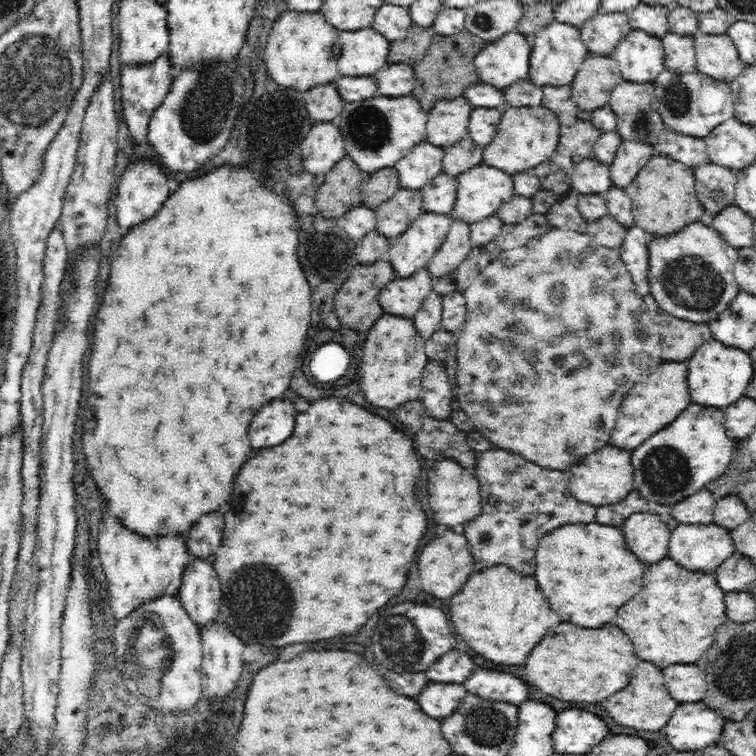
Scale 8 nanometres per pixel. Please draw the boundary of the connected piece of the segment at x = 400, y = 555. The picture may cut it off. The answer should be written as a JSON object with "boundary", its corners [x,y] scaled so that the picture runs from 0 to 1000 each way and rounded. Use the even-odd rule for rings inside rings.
{"boundary":[[[423,526],[423,529],[410,532],[410,540],[392,550],[389,577],[373,590],[344,595],[341,603],[331,606],[320,616],[320,622],[315,624],[315,632],[310,635],[310,651],[302,661],[304,672],[296,680],[296,685],[299,685],[296,712],[294,712],[291,725],[283,730],[280,743],[295,783],[287,821],[302,827],[312,837],[312,841],[320,845],[323,853],[341,849],[347,854],[365,854],[365,857],[373,857],[378,852],[392,852],[392,849],[431,847],[431,844],[447,841],[447,839],[471,839],[474,831],[479,831],[484,825],[484,820],[503,802],[508,802],[516,791],[529,786],[529,780],[540,765],[540,754],[550,735],[553,714],[563,704],[561,669],[558,669],[558,661],[550,659],[550,653],[556,653],[556,646],[558,646],[558,640],[556,640],[553,603],[550,603],[545,582],[534,571],[524,569],[513,556],[503,553],[500,548],[492,548],[492,545],[481,542],[479,537],[471,537],[455,526]],[[381,611],[384,611],[386,622],[381,622],[381,624],[365,622],[365,614],[378,616]]]}

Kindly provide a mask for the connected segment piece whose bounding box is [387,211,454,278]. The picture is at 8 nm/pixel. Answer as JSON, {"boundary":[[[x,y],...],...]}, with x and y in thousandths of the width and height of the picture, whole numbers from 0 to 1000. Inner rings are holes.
{"boundary":[[[562,279],[553,288],[549,288],[542,295],[542,299],[536,306],[532,306],[532,310],[516,319],[512,341],[519,348],[526,368],[540,368],[552,357],[565,354],[569,343],[590,317],[599,291],[601,286],[598,284]]]}

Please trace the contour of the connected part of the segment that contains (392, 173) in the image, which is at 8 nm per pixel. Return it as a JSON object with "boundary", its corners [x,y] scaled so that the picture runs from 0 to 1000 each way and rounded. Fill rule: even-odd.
{"boundary":[[[524,221],[504,222],[495,230],[483,233],[478,257],[480,271],[497,275],[511,263],[519,262],[529,247]]]}

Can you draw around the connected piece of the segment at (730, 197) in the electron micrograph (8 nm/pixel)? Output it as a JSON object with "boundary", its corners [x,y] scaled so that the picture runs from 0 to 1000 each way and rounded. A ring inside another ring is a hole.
{"boundary":[[[939,214],[925,217],[917,224],[917,228],[921,230],[921,257],[923,258],[931,278],[934,278],[934,280],[931,280],[933,291],[940,292],[942,286],[955,280],[960,272],[972,267],[972,243],[975,239],[974,226]]]}

